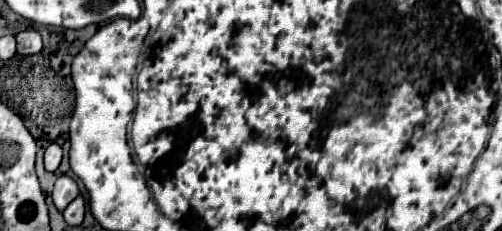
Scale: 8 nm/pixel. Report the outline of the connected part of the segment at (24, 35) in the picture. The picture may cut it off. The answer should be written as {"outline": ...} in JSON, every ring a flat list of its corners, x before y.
{"outline":[[32,28,16,34,16,40,18,40,18,54,38,54,38,52,42,52,42,46,44,46,42,36]]}

